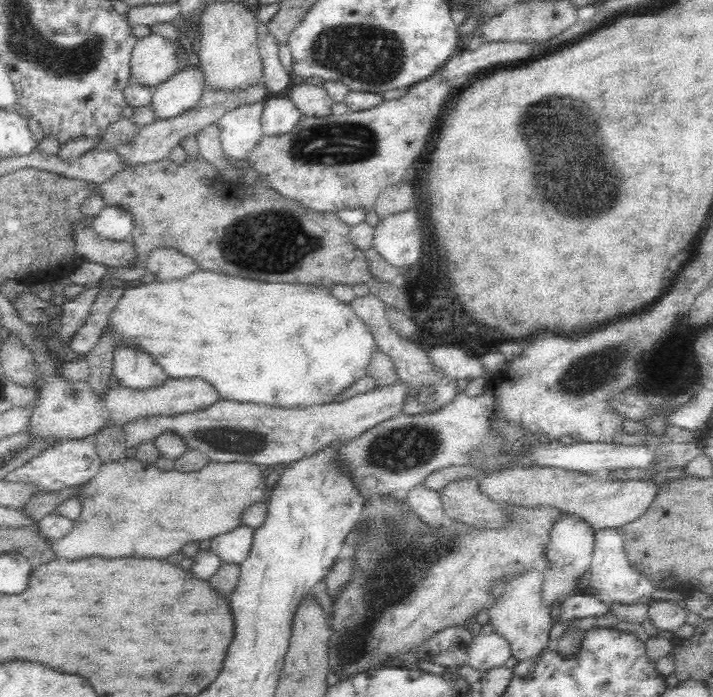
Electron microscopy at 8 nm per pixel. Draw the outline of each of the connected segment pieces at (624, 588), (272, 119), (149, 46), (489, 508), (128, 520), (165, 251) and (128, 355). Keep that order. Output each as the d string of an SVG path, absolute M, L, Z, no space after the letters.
M603 528L595 531L595 544L593 548L592 560L590 564L590 578L588 578L588 587L590 595L596 600L610 606L612 604L634 604L638 603L640 598L649 598L651 601L665 600L672 604L686 609L686 594L678 590L669 590L669 588L659 588L650 580L642 577L630 565L626 554L623 552L621 532L618 528Z
M269 96L261 114L261 128L267 136L284 135L293 130L299 117L299 111L288 96Z
M158 33L139 38L129 62L130 80L148 89L160 86L182 70L176 45Z
M479 476L452 480L437 491L447 520L490 528L498 527L505 519L498 503L482 489Z
M130 454L114 462L101 464L98 474L77 487L81 511L71 531L54 541L59 559L80 560L90 556L136 556L162 558L178 553L188 542L211 539L241 525L240 513L246 506L263 497L263 467L250 461L206 463L200 470L182 472L176 469L160 471L153 462L145 463Z
M170 246L153 248L145 258L145 267L156 279L177 279L199 269L195 260Z
M122 346L113 352L113 374L121 386L138 391L158 388L168 378L162 367L146 353Z

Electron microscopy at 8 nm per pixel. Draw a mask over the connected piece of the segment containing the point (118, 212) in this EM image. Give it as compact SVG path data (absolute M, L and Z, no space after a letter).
M105 205L90 220L90 226L100 236L107 239L130 239L133 229L133 217L130 215L130 211L113 205Z

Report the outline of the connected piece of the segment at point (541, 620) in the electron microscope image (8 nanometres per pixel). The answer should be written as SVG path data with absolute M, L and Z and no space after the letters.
M541 566L531 569L528 573L514 578L499 587L503 592L502 598L488 612L490 624L495 632L506 638L512 647L512 657L519 662L522 660L538 660L549 650L550 633L554 621L551 610L542 602L542 572Z

